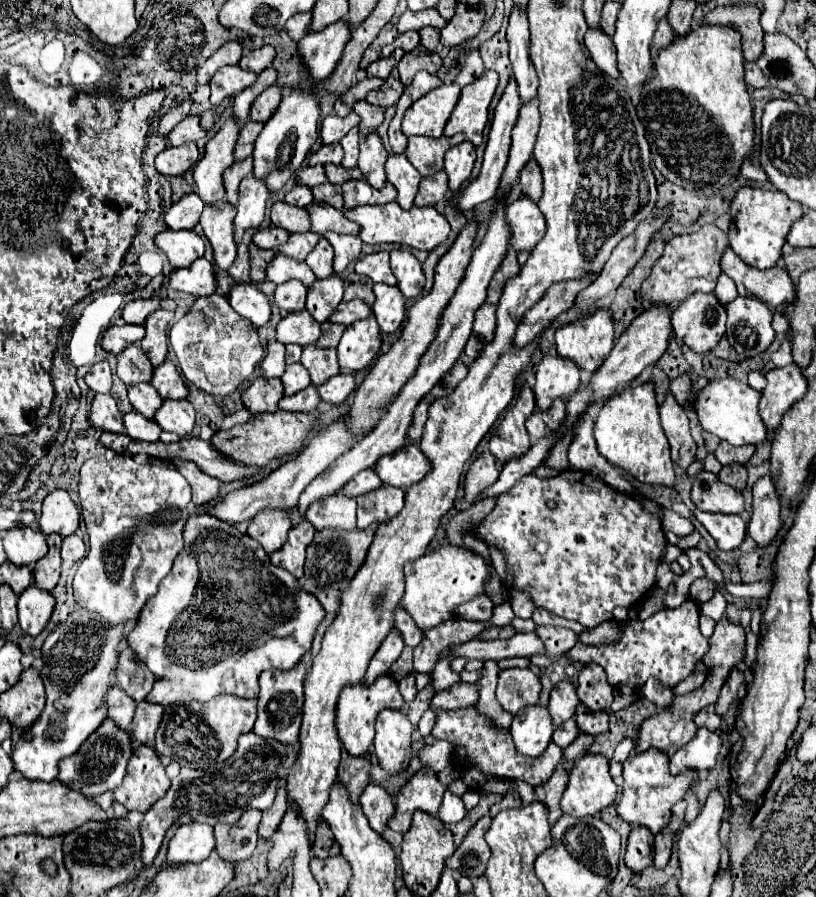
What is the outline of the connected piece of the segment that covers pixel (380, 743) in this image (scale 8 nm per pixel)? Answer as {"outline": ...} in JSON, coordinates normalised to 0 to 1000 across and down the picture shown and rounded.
{"outline":[[[468,792],[461,800],[458,836],[466,856],[475,865],[495,861],[505,845],[505,809],[498,796],[488,792]]]}

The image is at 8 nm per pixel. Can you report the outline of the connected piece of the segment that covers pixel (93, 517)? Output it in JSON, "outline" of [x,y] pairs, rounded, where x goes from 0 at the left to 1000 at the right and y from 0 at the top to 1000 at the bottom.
{"outline":[[[115,508],[98,522],[98,571],[110,598],[110,611],[98,627],[91,642],[93,673],[123,685],[132,698],[169,689],[181,667],[194,660],[194,651],[206,642],[216,620],[225,613],[225,584],[230,580],[233,540],[211,522],[191,520],[186,515],[167,513],[159,508]]]}

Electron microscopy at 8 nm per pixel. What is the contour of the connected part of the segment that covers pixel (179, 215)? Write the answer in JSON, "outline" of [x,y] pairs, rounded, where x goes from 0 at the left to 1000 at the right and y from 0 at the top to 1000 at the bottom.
{"outline":[[[240,214],[228,216],[221,221],[211,232],[203,236],[203,250],[208,256],[235,256],[243,250],[245,236],[250,234],[250,225]]]}

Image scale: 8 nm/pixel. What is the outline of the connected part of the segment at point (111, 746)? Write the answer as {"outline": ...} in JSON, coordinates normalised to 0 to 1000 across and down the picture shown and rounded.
{"outline":[[[127,803],[127,807],[123,807],[123,812],[98,832],[98,838],[74,847],[71,870],[103,883],[105,887],[127,885],[130,881],[140,881],[150,874],[162,838],[162,818],[157,814],[142,812],[140,803]]]}

